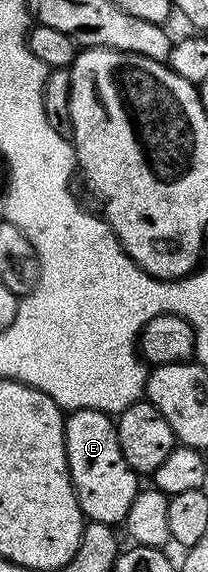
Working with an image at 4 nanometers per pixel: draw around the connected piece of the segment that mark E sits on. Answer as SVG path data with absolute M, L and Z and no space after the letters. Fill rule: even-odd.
M74 410L65 419L65 447L67 448L67 464L81 512L90 522L102 522L108 526L124 523L127 508L131 508L131 500L135 500L139 489L139 475L123 460L123 448L119 448L119 436L114 419L98 410Z

